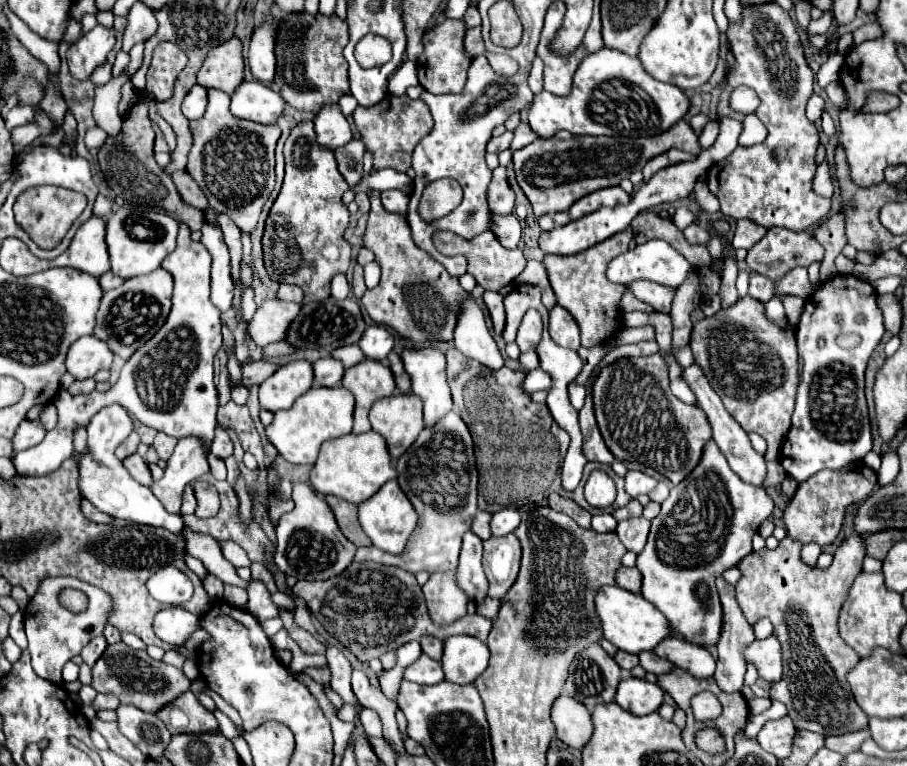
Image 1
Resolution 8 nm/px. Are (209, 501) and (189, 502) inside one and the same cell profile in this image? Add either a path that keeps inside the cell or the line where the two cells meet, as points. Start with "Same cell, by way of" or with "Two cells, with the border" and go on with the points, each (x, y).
Two cells, with the border (192, 484), (195, 492), (195, 497), (197, 498), (197, 508), (195, 514)

